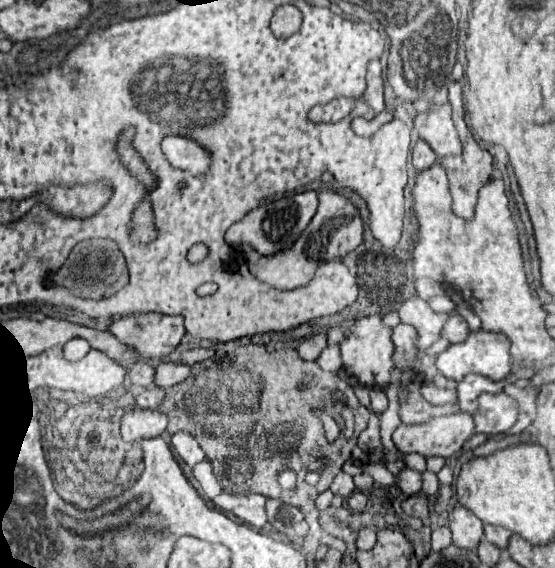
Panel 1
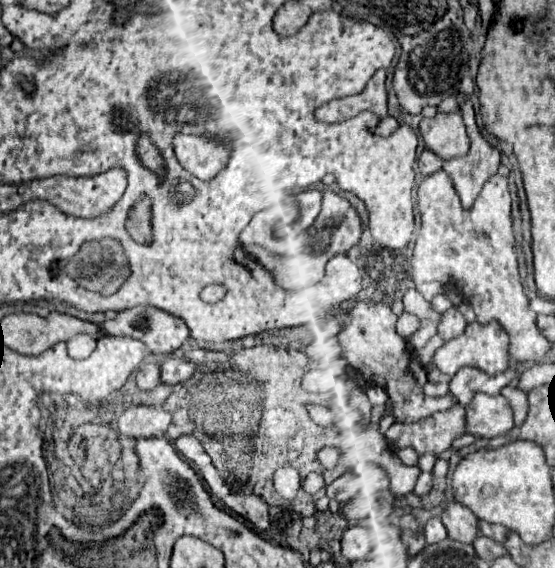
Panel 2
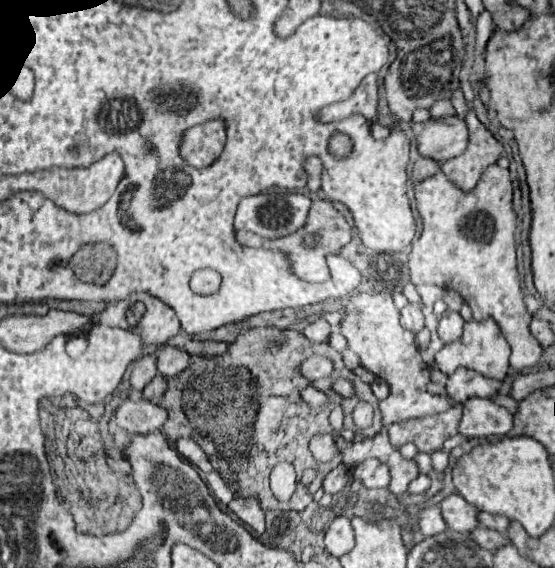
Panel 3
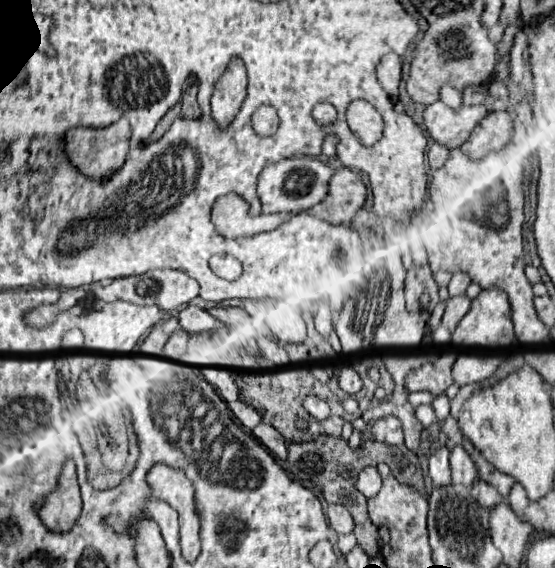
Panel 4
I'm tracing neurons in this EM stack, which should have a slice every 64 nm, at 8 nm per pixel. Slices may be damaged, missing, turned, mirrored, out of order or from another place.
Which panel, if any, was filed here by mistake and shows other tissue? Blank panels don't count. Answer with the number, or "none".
none

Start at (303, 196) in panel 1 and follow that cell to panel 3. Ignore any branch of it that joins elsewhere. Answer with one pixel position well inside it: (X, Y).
(269, 216)

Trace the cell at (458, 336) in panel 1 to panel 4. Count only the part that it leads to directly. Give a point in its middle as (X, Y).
(457, 307)

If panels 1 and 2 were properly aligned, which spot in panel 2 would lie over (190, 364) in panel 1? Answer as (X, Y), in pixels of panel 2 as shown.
(192, 366)

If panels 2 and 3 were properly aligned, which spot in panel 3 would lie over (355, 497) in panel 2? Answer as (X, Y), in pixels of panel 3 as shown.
(343, 491)

